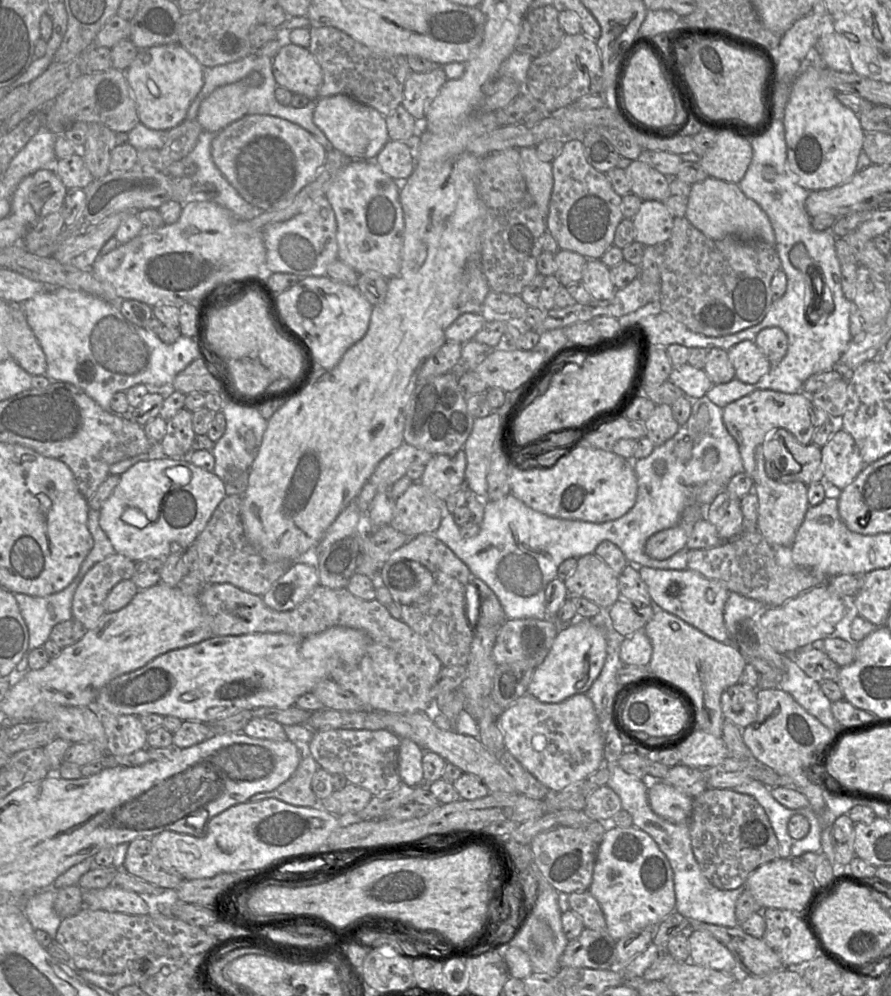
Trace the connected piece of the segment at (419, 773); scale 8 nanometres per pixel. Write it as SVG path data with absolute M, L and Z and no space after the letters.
M401 739L398 748L398 772L401 782L416 787L424 782L423 749L410 739Z

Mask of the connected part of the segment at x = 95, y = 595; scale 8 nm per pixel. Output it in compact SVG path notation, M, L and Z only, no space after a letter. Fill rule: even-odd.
M113 553L104 560L96 563L85 574L74 593L72 600L72 619L81 622L87 630L94 628L106 613L104 601L109 591L120 581L131 579L134 568L134 561L118 553Z

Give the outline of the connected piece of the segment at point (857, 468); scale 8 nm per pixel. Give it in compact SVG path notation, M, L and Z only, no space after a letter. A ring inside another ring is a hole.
M837 429L821 447L824 482L840 492L863 470L865 464L853 437Z

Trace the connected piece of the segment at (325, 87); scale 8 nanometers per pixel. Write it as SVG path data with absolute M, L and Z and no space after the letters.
M310 27L310 32L308 49L323 71L319 98L347 95L373 107L385 117L402 104L404 83L411 73L406 56L373 51L335 27Z

